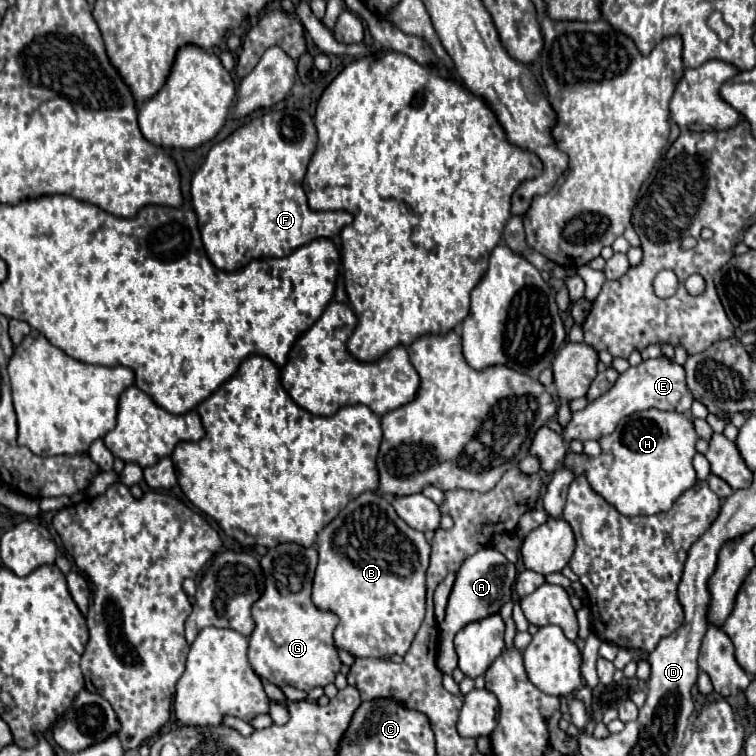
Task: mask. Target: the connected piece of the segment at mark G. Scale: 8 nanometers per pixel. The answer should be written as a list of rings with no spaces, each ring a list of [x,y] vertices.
[[[288,543],[268,549],[268,553],[260,559],[266,577],[266,589],[262,597],[252,605],[252,619],[256,629],[250,635],[248,661],[258,677],[276,687],[290,685],[302,691],[326,687],[334,683],[336,673],[342,667],[332,641],[338,617],[334,613],[316,609],[310,599],[316,563],[318,553],[314,547]]]

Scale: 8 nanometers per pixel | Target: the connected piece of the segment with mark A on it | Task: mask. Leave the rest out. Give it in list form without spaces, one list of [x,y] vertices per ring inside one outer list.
[[[486,547],[476,551],[472,557],[464,561],[464,565],[458,571],[454,589],[450,593],[446,619],[439,624],[439,645],[438,645],[438,669],[446,675],[452,675],[452,671],[458,667],[458,657],[455,652],[454,635],[468,623],[478,621],[482,617],[488,617],[492,613],[498,613],[500,607],[512,597],[512,583],[516,581],[516,567],[510,563],[500,551],[494,547]]]

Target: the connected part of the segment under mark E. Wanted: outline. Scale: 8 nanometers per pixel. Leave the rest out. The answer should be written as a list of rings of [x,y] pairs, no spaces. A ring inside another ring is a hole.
[[[664,357],[658,359],[648,359],[642,361],[638,367],[630,367],[626,373],[622,373],[618,377],[618,381],[612,385],[612,389],[604,395],[600,395],[598,399],[590,401],[586,409],[576,411],[572,415],[572,419],[568,421],[568,425],[562,429],[562,437],[566,443],[578,439],[578,441],[588,441],[588,439],[602,439],[606,435],[610,435],[618,421],[628,417],[634,411],[646,411],[650,407],[656,407],[660,411],[678,411],[678,413],[686,413],[692,405],[694,397],[686,387],[686,375],[684,369],[676,363],[670,363]]]

